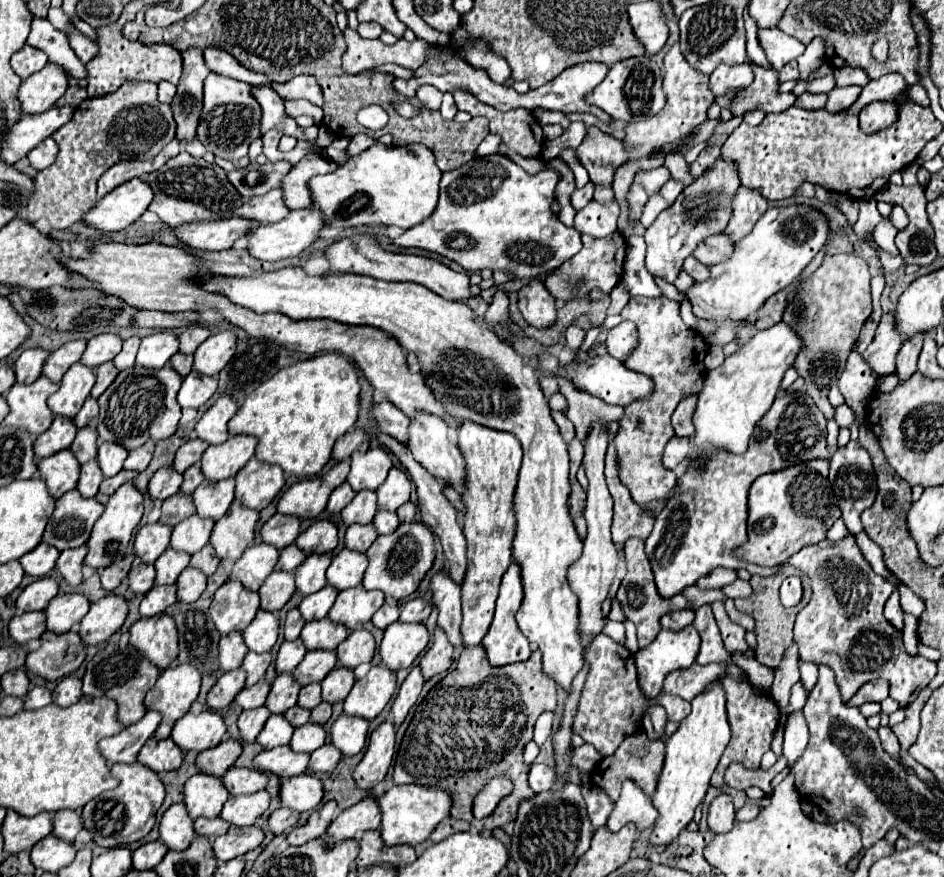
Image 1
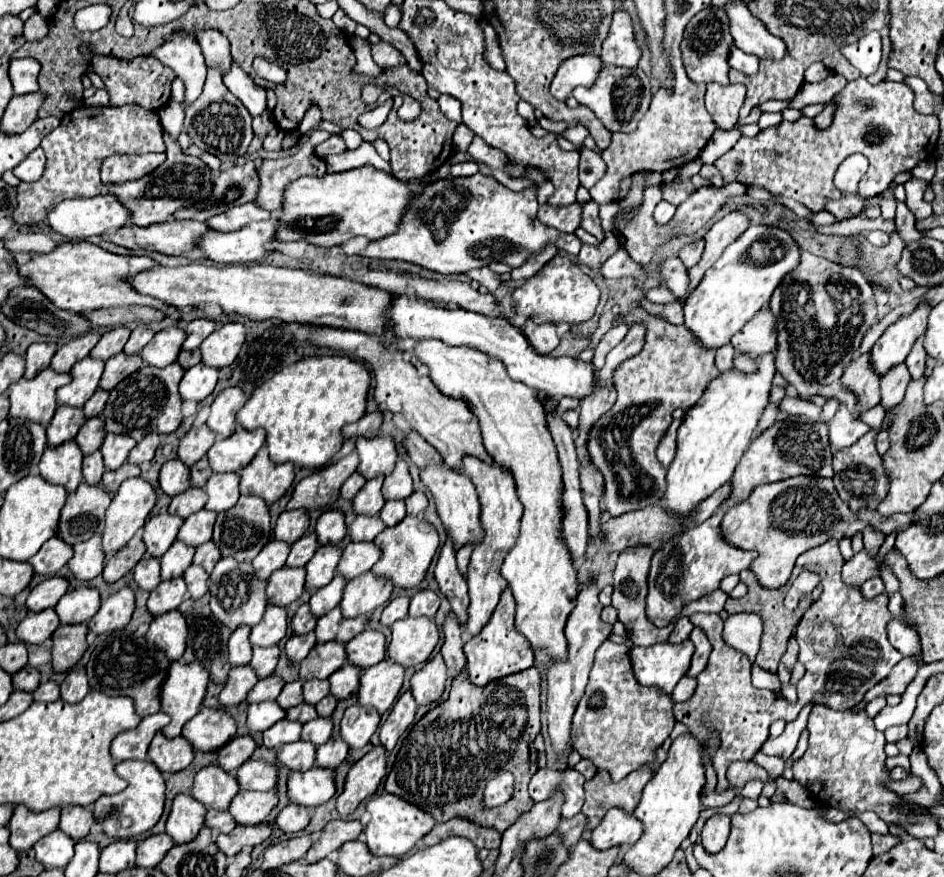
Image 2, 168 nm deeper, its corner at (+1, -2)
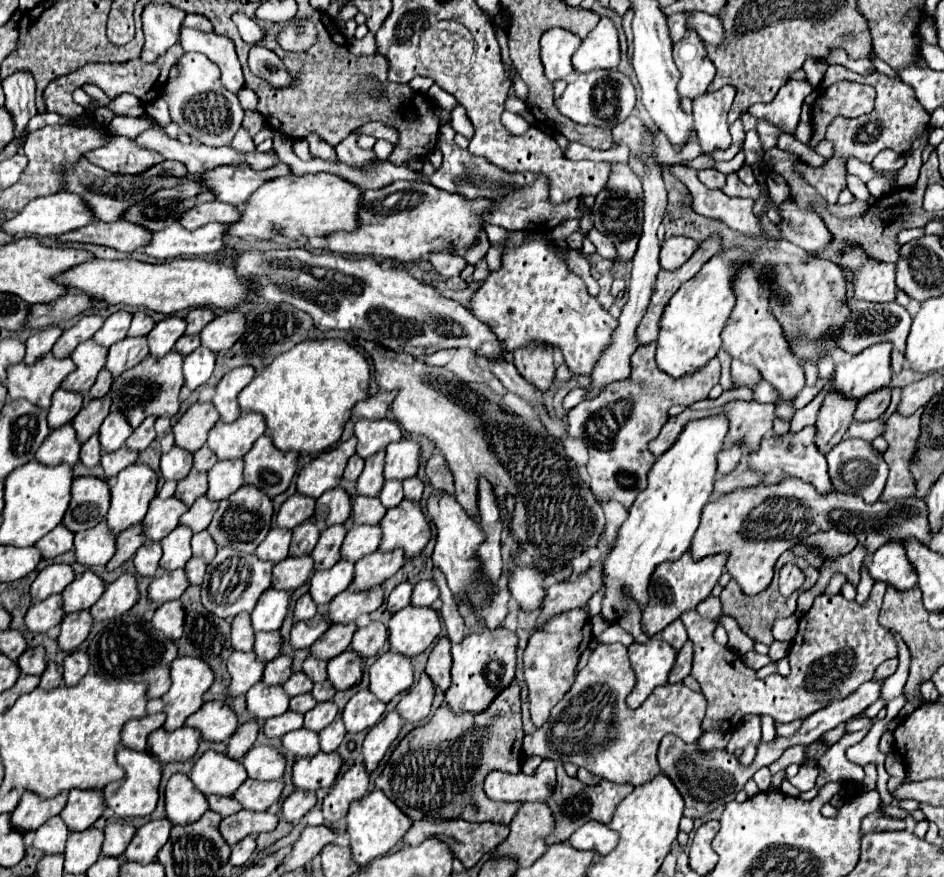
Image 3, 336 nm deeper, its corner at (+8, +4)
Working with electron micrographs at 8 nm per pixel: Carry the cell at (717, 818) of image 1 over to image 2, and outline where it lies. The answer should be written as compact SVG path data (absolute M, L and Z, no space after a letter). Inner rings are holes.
M723 814L711 816L707 820L707 824L703 826L703 832L701 832L703 848L709 854L717 854L725 846L729 830L731 830L731 818L729 816L723 816Z

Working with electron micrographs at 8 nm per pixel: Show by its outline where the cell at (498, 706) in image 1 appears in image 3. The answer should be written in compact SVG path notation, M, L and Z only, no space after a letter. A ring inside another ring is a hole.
M512 680L496 700L484 712L464 712L464 716L456 716L446 704L442 704L430 722L408 732L400 744L390 754L382 774L376 778L376 788L380 788L404 814L412 820L432 820L432 818L464 818L470 822L496 822L510 826L520 804L524 802L494 802L484 794L484 778L492 770L502 770L508 774L518 774L522 770L522 714L520 714L520 684Z

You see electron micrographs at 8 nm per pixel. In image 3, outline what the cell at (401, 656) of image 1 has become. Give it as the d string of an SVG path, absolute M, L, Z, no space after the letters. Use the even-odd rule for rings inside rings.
M406 606L392 614L388 622L390 650L408 658L418 656L436 640L440 630L442 624L436 610Z

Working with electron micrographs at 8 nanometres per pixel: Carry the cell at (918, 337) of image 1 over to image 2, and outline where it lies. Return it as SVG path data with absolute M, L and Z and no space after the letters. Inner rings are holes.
M899 364L895 366L895 370L889 370L883 378L881 378L881 406L885 410L895 408L907 390L907 384L911 382L911 376L907 374L907 366Z

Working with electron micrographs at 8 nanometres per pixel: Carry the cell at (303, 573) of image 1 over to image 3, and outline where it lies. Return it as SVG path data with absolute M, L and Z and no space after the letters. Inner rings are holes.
M330 526L320 534L320 540L310 554L314 560L314 570L332 568L340 560L340 544L344 536L346 536L344 526Z

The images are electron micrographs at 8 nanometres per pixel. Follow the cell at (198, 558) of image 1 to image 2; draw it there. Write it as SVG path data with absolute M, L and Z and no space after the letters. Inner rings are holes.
M205 542L205 544L201 544L201 546L197 548L195 558L193 558L193 564L203 566L203 568L211 574L211 570L213 570L215 564L219 562L219 558L221 558L219 548L217 548L213 542Z

